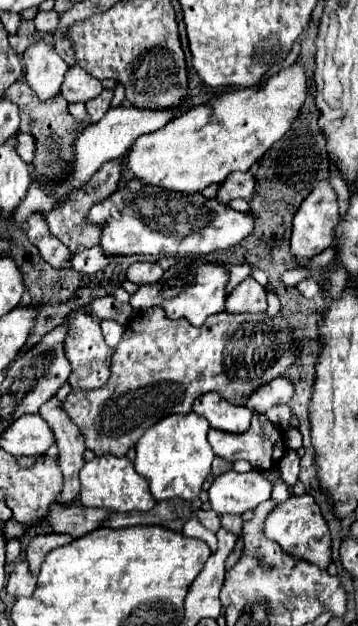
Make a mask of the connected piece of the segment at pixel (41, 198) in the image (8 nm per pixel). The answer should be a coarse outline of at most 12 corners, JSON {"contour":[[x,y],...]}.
{"contour":[[38,182],[30,184],[26,200],[16,208],[16,224],[28,214],[50,212],[54,194]]}

